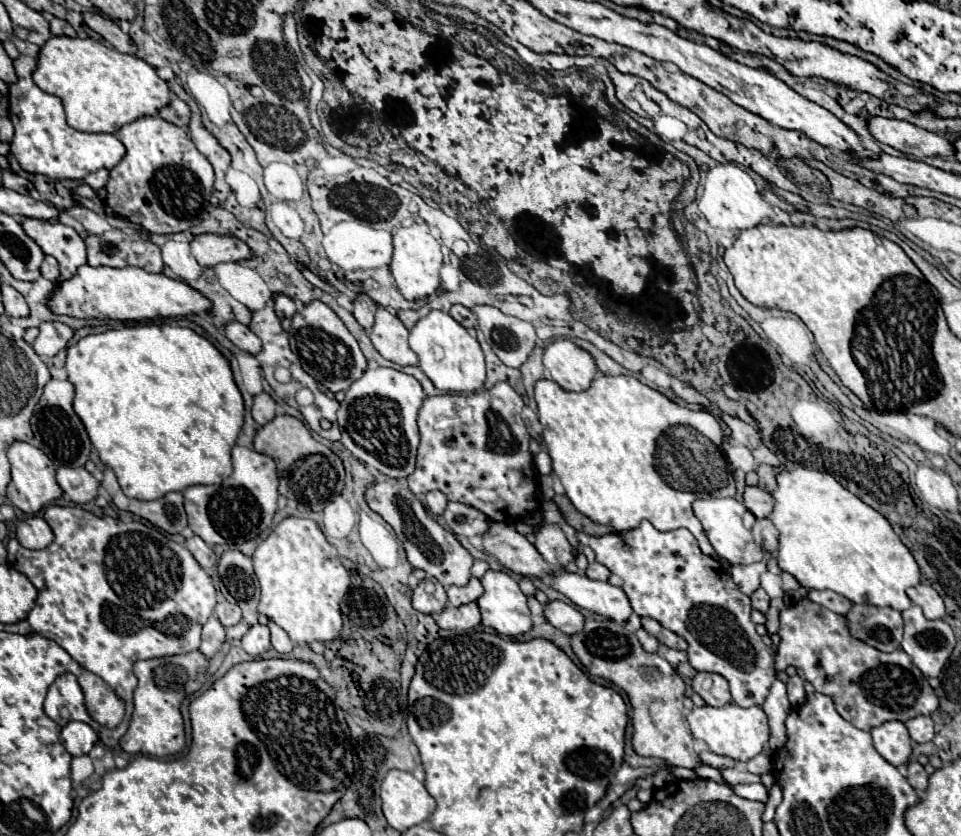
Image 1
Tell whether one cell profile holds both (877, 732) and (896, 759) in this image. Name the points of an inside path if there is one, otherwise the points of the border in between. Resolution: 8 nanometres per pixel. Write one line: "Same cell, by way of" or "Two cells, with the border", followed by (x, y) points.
Same cell, by way of (887, 737), (903, 753)

